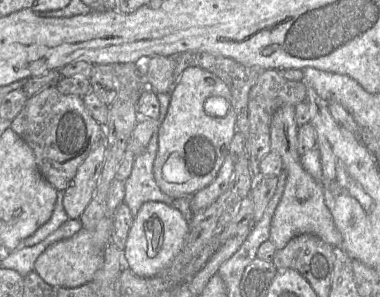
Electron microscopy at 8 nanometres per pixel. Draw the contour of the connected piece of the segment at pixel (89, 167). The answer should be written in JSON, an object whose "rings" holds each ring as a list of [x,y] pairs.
{"rings":[[[99,140],[64,192],[63,206],[69,219],[78,220],[90,203],[106,158],[106,141]]]}

